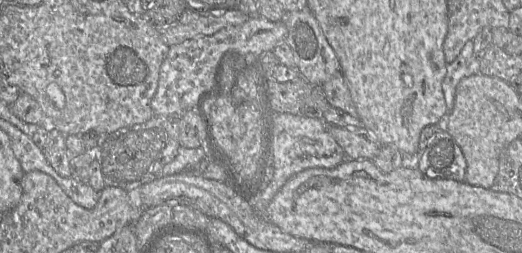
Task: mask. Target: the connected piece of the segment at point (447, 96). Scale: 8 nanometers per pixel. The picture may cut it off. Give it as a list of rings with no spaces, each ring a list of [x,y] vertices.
[[[473,40],[466,42],[457,58],[446,65],[442,91],[448,113],[453,109],[456,86],[461,79],[480,73],[479,58],[475,55]]]

